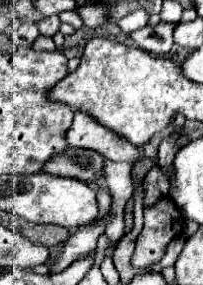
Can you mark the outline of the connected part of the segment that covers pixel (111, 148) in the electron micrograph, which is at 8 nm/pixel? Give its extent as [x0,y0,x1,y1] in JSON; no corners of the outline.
[64,114,142,164]

